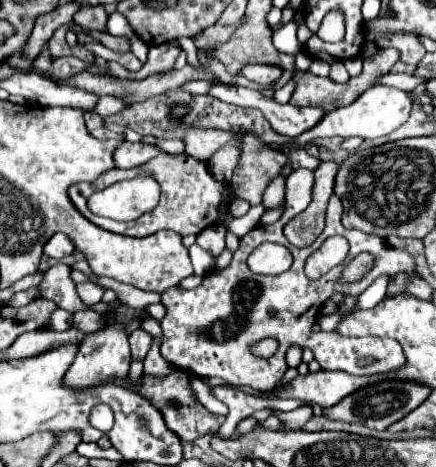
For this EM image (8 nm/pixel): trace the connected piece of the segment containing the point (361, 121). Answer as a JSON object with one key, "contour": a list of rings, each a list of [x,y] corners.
{"contour":[[[371,86],[369,90],[365,90],[359,100],[355,100],[353,104],[349,106],[343,106],[343,108],[337,108],[333,112],[329,112],[315,128],[311,128],[309,132],[303,132],[299,136],[295,136],[291,142],[287,144],[281,144],[279,150],[285,154],[285,156],[291,156],[293,150],[297,148],[303,148],[307,146],[311,140],[319,138],[319,136],[345,136],[345,138],[351,138],[351,136],[361,136],[365,140],[369,138],[379,138],[379,136],[387,136],[389,132],[397,130],[399,126],[403,126],[407,120],[409,120],[409,114],[413,110],[413,102],[409,98],[409,94],[401,88],[395,88],[395,86]]]}

